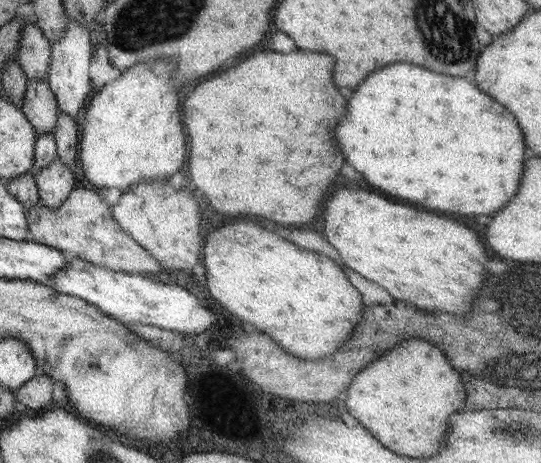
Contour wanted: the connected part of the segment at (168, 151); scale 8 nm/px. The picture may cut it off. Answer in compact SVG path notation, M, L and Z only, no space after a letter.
M147 62L127 68L111 84L95 93L83 118L81 142L78 144L79 162L83 165L85 178L99 188L127 192L133 184L153 180L169 180L177 174L187 160L187 140L179 116L179 96L171 94L175 86L171 84L171 64L167 62Z

